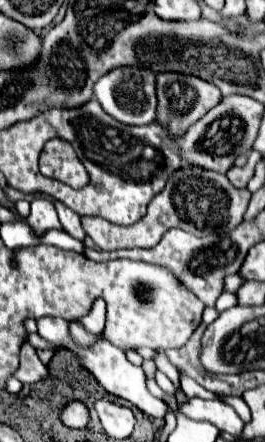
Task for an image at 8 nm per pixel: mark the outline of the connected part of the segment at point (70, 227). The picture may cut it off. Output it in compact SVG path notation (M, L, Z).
M55 202L55 208L57 208L57 214L59 214L63 230L69 232L73 238L83 240L85 238L85 230L81 226L81 216L77 212L73 212L71 208L67 208L65 204L61 204L61 202Z

